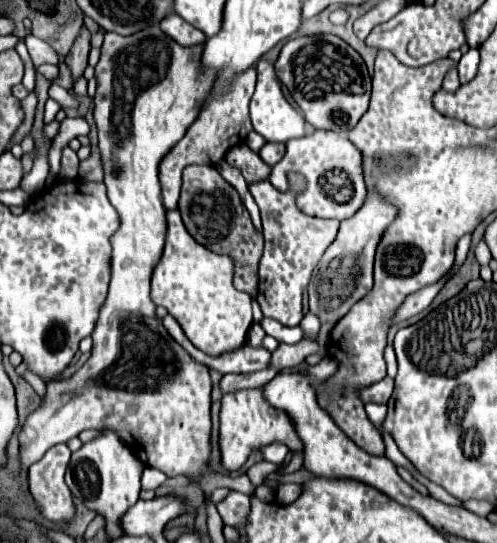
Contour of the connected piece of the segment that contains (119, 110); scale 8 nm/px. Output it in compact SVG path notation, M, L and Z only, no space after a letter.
M158 26L154 28L144 28L142 32L136 32L132 36L120 36L114 32L106 32L104 36L104 44L102 44L102 52L100 52L100 62L96 64L96 80L98 80L98 90L96 90L96 98L94 98L94 122L98 128L98 142L100 142L100 156L102 156L102 168L104 168L104 184L108 188L108 200L112 202L112 206L118 210L120 214L120 230L112 236L112 282L110 282L110 292L108 298L104 302L104 306L100 308L100 318L96 322L96 328L92 332L92 356L86 360L86 364L74 372L70 378L62 378L62 380L52 380L46 386L46 394L42 398L42 404L28 414L18 440L20 440L20 472L16 474L16 478L20 482L26 482L28 476L28 466L32 466L34 462L38 462L46 450L50 450L56 444L64 444L68 440L72 440L74 436L78 436L82 430L102 430L102 428L110 428L116 430L124 442L128 444L130 450L134 450L134 454L150 468L158 468L162 470L166 476L198 476L204 488L204 494L210 495L210 492L218 486L226 486L226 488L234 488L234 490L242 490L242 492L254 492L254 486L250 484L250 480L232 480L228 476L222 474L206 474L204 472L204 464L208 462L208 454L210 454L210 430L212 430L212 422L210 422L210 392L212 392L212 382L210 382L210 372L204 364L192 360L192 356L188 356L188 352L176 344L176 340L172 336L168 336L168 330L164 328L162 320L158 320L156 316L156 304L150 298L150 278L152 278L152 268L156 266L156 262L160 260L160 252L164 250L164 240L166 240L166 210L162 206L162 186L160 186L160 178L158 178L158 168L160 162L164 158L164 154L168 154L168 150L172 150L172 146L176 146L178 140L182 140L182 136L186 134L188 126L196 120L196 112L198 112L198 104L200 98L208 92L208 88L212 86L212 72L200 72L200 52L202 46L190 46L184 48L178 42L174 42L170 36L166 36Z

